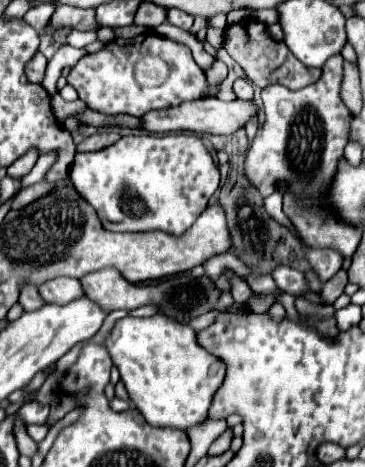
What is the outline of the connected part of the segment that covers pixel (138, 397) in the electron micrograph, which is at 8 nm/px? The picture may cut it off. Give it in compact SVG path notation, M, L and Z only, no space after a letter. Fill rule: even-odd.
M162 313L146 319L124 317L114 323L104 347L120 371L130 401L148 423L184 431L208 417L212 395L224 381L224 363L202 347L196 347L196 335L190 325Z

